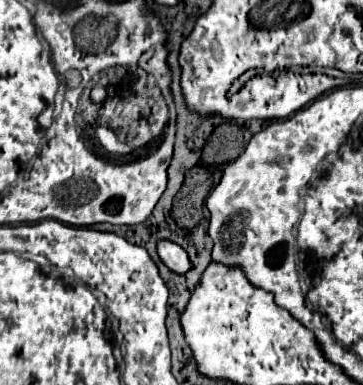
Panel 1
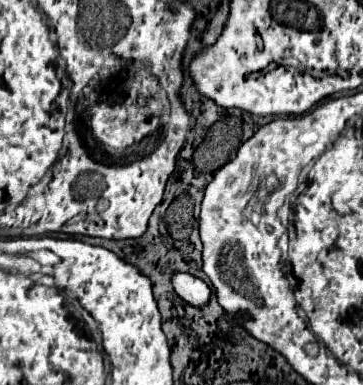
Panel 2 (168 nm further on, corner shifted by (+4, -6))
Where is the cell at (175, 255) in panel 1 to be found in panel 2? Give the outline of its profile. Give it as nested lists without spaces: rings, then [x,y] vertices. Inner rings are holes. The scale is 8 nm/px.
[[[177,273],[173,277],[173,287],[181,295],[185,303],[191,303],[193,307],[205,307],[211,297],[211,289],[205,281],[187,275],[187,273]]]

